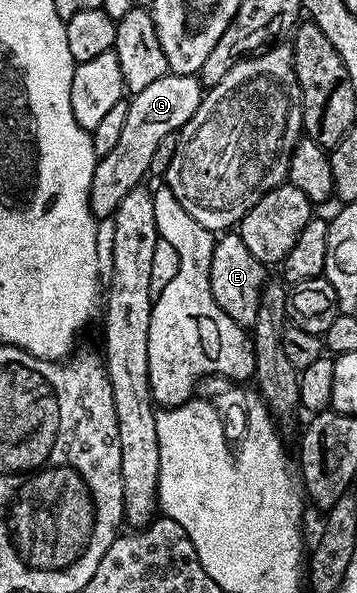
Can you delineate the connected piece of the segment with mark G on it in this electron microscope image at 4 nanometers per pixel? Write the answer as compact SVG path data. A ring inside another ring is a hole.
M169 72L155 83L149 83L144 90L131 94L117 141L109 147L108 154L105 157L103 154L96 162L94 184L90 191L90 203L94 211L100 209L100 201L106 200L108 193L112 199L121 201L126 199L126 195L130 195L130 191L138 188L138 183L143 182L140 180L149 176L150 159L153 158L158 143L167 136L179 134L184 124L194 115L194 111L198 111L205 92L199 76ZM108 172L116 176L113 181Z

